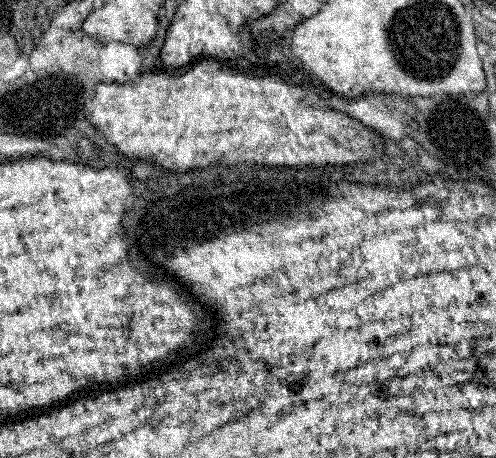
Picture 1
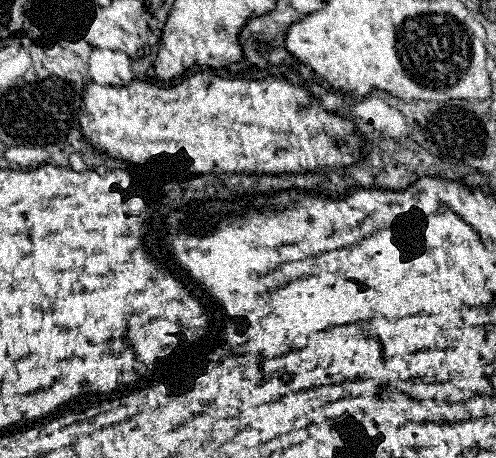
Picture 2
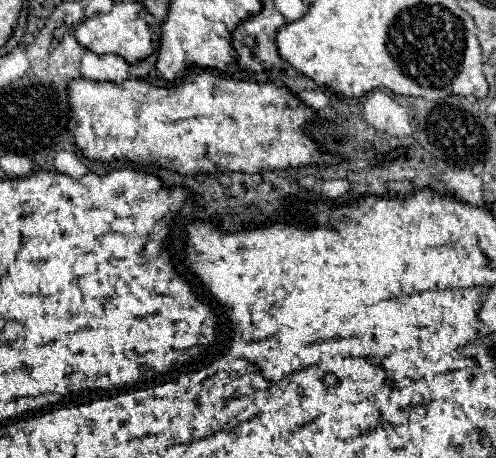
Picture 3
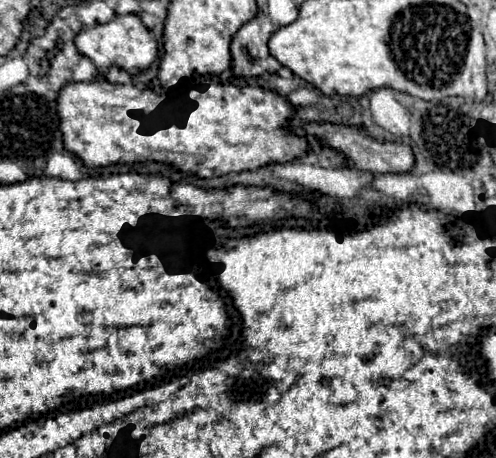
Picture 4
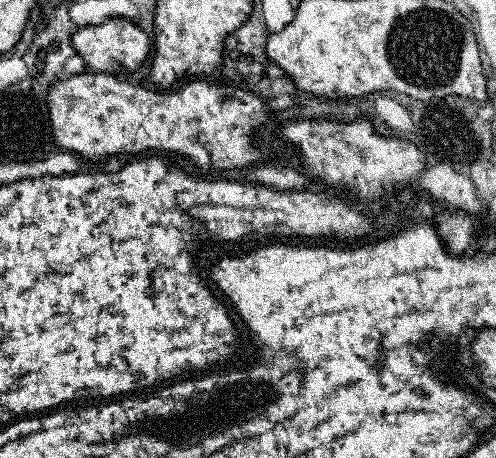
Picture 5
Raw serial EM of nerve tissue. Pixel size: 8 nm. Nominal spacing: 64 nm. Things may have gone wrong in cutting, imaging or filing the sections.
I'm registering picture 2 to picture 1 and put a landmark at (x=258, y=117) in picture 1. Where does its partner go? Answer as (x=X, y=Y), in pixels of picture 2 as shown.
(x=258, y=121)

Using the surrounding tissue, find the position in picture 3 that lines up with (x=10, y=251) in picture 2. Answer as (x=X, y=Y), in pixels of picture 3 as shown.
(x=9, y=259)

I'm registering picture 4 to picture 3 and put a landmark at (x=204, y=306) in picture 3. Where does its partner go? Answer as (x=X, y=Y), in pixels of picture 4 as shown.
(x=208, y=298)

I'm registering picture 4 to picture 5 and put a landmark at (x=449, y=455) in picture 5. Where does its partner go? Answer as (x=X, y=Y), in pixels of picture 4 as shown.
(x=443, y=454)

